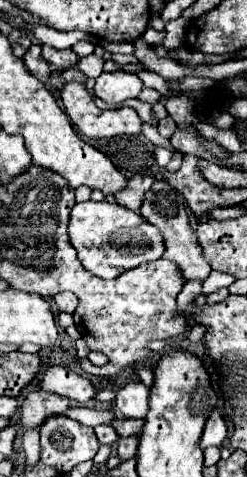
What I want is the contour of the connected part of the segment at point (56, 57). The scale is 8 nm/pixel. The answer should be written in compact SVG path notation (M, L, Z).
M43 45L43 59L49 61L53 67L57 69L69 69L77 63L77 55L73 53L73 49L63 49L63 51L57 51L53 47L47 47Z

